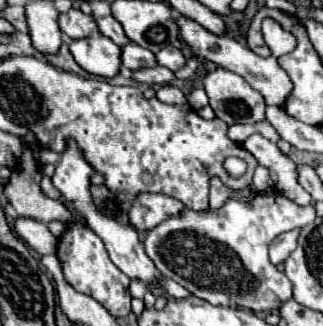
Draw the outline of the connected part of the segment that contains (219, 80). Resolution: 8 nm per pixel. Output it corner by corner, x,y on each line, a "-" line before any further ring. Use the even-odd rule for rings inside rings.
217,67
207,73
203,87
215,117
233,123
259,123
265,119
265,101
241,75

